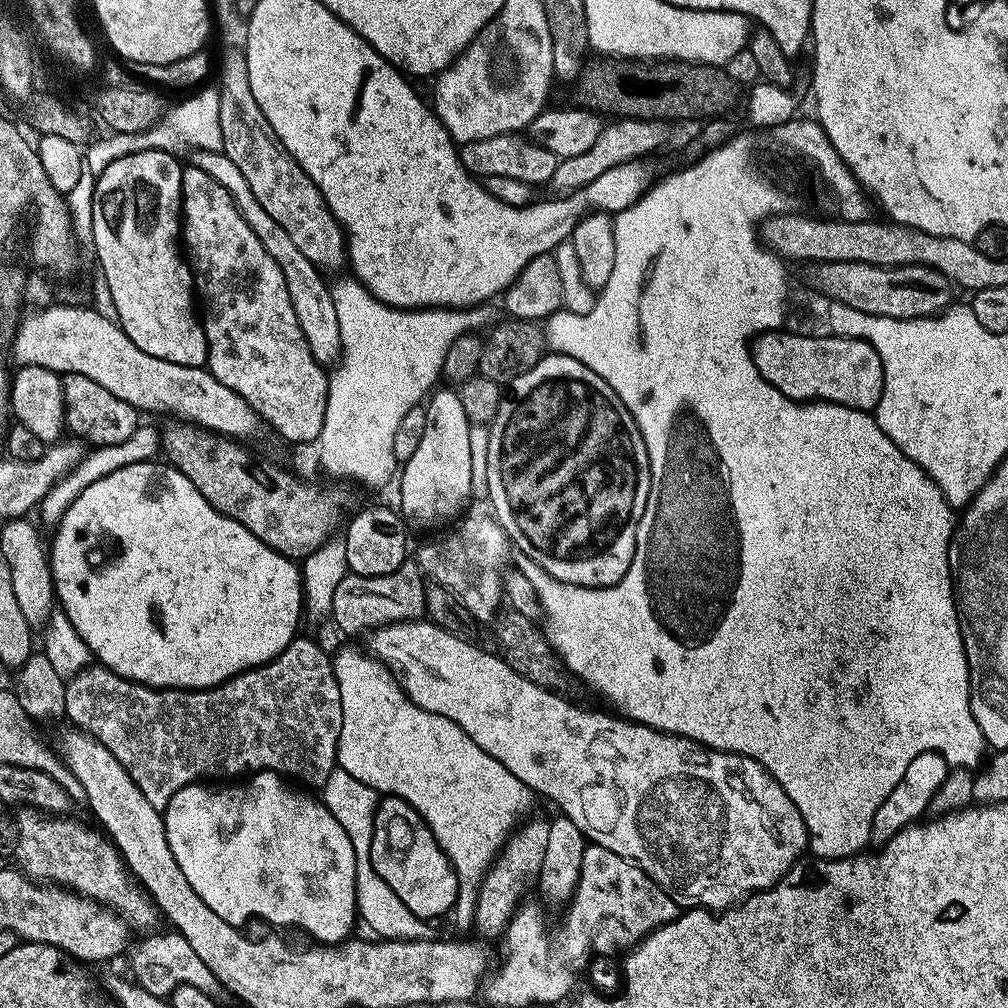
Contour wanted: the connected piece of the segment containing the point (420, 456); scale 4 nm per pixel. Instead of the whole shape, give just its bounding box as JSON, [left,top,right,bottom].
[398,391,473,528]

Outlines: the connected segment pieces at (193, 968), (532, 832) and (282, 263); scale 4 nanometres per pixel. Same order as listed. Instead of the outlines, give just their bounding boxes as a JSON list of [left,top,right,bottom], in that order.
[[127,931,222,998],[475,817,550,939],[191,150,340,366]]

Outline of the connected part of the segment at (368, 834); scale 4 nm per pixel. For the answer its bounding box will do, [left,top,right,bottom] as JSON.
[322,768,434,940]

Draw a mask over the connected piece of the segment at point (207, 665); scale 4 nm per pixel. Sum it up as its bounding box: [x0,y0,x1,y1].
[50,462,302,690]

